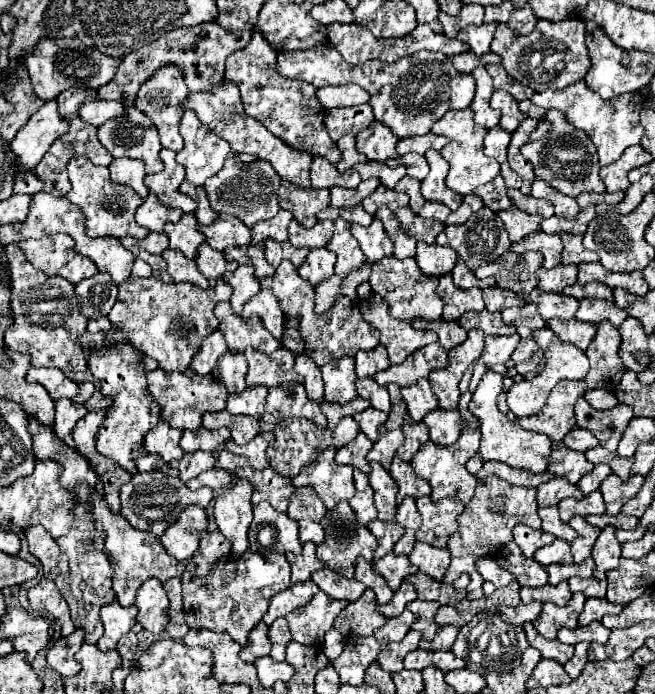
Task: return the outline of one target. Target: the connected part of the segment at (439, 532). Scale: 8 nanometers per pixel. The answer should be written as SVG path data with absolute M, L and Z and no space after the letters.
M429 496L417 500L419 514L423 518L421 528L417 532L417 540L425 544L433 544L437 548L445 548L451 534L459 530L459 514L465 510L465 504L459 498L447 498L433 502Z

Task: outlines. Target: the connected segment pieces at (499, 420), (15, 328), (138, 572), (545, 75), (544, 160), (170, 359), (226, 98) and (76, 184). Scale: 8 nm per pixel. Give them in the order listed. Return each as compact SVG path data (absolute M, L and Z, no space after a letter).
M488 371L486 372L469 404L469 411L480 419L481 439L479 455L484 461L499 460L515 468L523 468L527 472L539 474L547 470L547 460L551 454L551 440L547 440L545 434L541 432L529 432L523 430L515 420L511 420L507 414L503 414L497 408L497 397L502 391L503 377L501 374Z
M17 244L5 248L11 272L11 310L15 322L5 332L5 346L19 354L31 356L31 366L51 366L69 370L87 370L87 362L79 352L77 338L87 328L87 318L81 314L75 286L61 276L47 276L39 272L25 256L19 252Z
M79 488L79 498L81 500L91 500L93 506L93 518L95 518L95 526L99 530L105 532L105 548L113 558L113 590L117 594L117 602L123 606L131 606L135 602L135 594L139 590L139 586L149 580L149 578L159 578L161 582L165 582L167 578L177 576L177 560L167 554L167 550L163 548L163 544L151 536L149 532L141 532L135 530L121 514L113 514L103 496L99 492L91 492L87 496L89 488Z
M539 20L535 32L531 32L529 36L519 36L511 32L511 28L507 28L505 24L499 24L495 40L491 42L491 52L501 56L503 60L501 64L509 76L533 88L535 92L543 92L549 88L557 90L575 84L583 80L589 68L583 20L565 20L563 24L551 24L547 20Z
M547 110L543 120L551 124L551 130L541 140L529 142L521 148L521 154L533 164L535 176L545 180L557 192L571 196L571 198L579 196L581 192L603 194L605 184L599 176L601 166L599 166L599 158L597 158L597 148L591 142L591 138L587 136L587 132L569 124L567 116L559 110Z
M155 276L149 278L127 278L123 284L119 284L119 294L117 294L117 302L109 312L109 322L113 328L119 328L123 332L123 336L129 340L129 344L145 354L151 356L159 362L159 368L167 370L167 372L185 372L191 366L191 360L195 358L195 354L199 352L203 340L207 336L211 336L211 332L217 330L217 318L213 314L213 308L217 302L221 300L229 300L231 298L231 286L223 280L217 282L217 290L213 288L195 288L193 284L165 284L161 280L157 280Z
M225 80L219 88L215 88L215 92L191 92L187 96L187 100L183 102L183 108L197 112L197 116L203 124L207 124L215 134L219 134L221 138L225 138L231 144L231 150L245 152L245 154L255 156L257 160L271 162L275 172L283 180L289 180L295 186L301 186L301 188L311 186L309 184L309 166L311 166L313 156L309 152L299 152L295 148L287 148L287 144L283 144L283 140L279 140L275 134L271 134L263 124L247 118L247 114L243 112L243 106L241 106L239 88L235 88L235 84Z
M73 156L67 164L67 172L69 172L69 180L73 184L71 192L67 194L67 200L77 204L85 212L87 236L91 236L91 238L99 238L99 236L143 238L149 234L147 228L143 228L135 222L135 210L143 204L143 198L139 198L139 194L133 188L115 184L109 178L107 166L97 166L87 156Z

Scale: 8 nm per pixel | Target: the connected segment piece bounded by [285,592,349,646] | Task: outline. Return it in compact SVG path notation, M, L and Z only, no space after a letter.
M317 592L307 606L285 616L293 640L305 646L321 646L325 632L333 628L333 620L347 604L347 600L333 600L325 592Z

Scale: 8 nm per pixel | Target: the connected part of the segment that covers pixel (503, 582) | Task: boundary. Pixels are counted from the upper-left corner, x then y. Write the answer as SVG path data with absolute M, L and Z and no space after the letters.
M483 558L483 560L479 560L477 570L481 572L481 576L483 576L485 580L493 582L493 584L495 584L495 588L507 586L507 584L511 584L511 582L515 580L515 576L513 576L511 572L505 572L503 568L499 568L499 566L495 564L495 560L493 560L493 558Z

